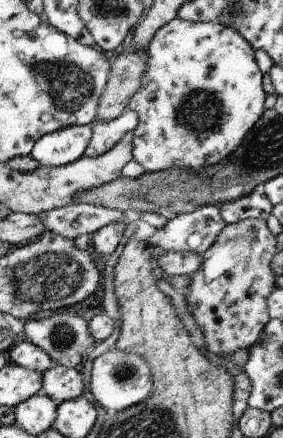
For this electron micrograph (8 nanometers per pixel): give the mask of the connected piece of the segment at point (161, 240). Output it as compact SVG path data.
M206 205L197 208L194 212L177 214L176 217L164 223L162 228L157 228L157 231L149 236L145 242L150 246L163 247L166 252L173 250L176 252L195 252L201 255L214 244L219 232L225 226L226 223L221 217L220 209L214 205Z

